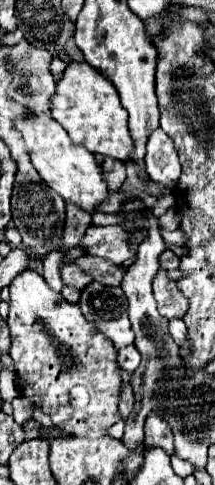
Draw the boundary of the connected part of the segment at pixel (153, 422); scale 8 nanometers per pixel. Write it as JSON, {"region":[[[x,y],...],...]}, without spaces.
{"region":[[[151,414],[145,422],[145,446],[147,448],[161,448],[167,454],[173,454],[173,438],[171,428],[159,414]]]}

